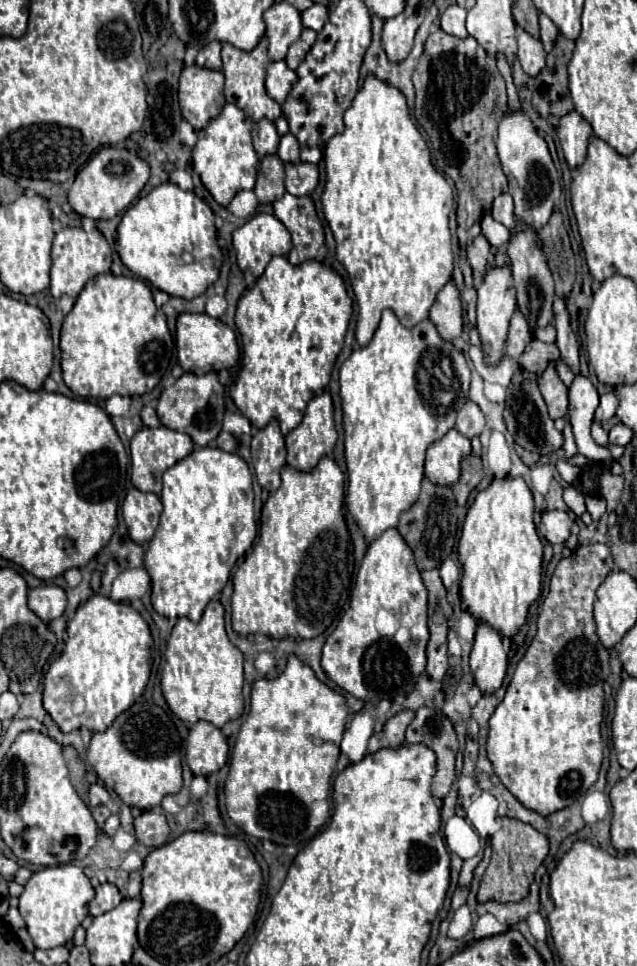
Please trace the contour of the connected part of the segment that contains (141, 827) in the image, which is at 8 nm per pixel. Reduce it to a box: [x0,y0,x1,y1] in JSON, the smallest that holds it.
[135,809,169,847]

